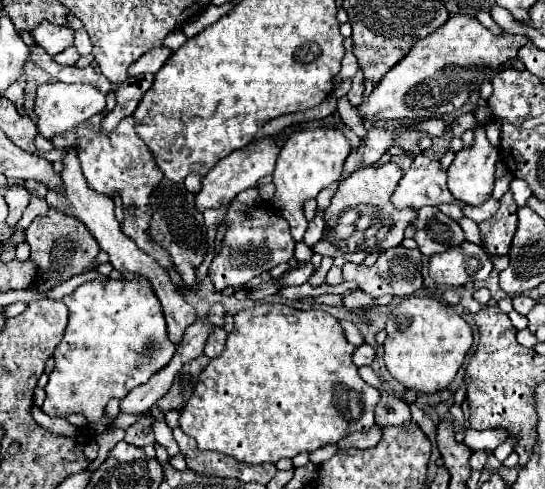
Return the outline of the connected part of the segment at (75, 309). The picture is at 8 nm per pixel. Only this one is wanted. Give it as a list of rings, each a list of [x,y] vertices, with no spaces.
[[[135,277],[131,281],[95,279],[77,287],[71,295],[63,299],[63,303],[69,309],[69,325],[65,329],[61,343],[53,353],[55,369],[49,375],[49,383],[45,387],[47,399],[43,403],[43,411],[51,417],[67,417],[71,413],[83,413],[89,423],[97,423],[103,417],[103,409],[109,399],[113,397],[123,399],[133,387],[149,381],[151,375],[155,375],[161,367],[165,367],[171,361],[177,347],[171,341],[167,341],[165,333],[167,327],[161,303],[149,279],[145,277]]]

